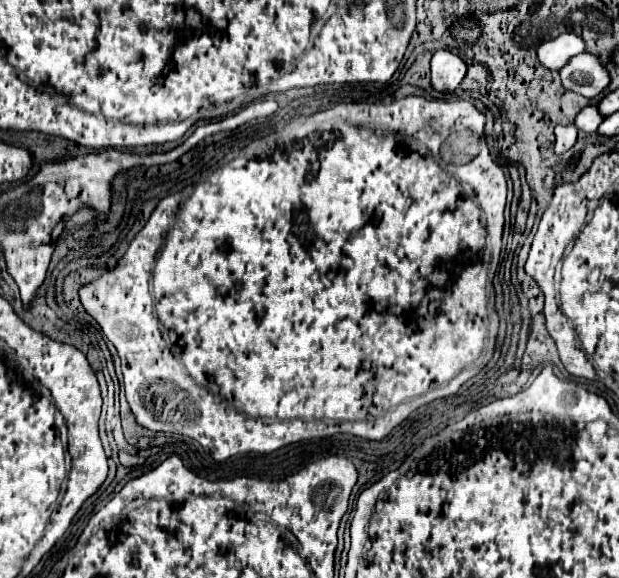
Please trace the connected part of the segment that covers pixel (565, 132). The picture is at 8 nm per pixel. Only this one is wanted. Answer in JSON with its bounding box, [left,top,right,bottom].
[555,125,577,155]

